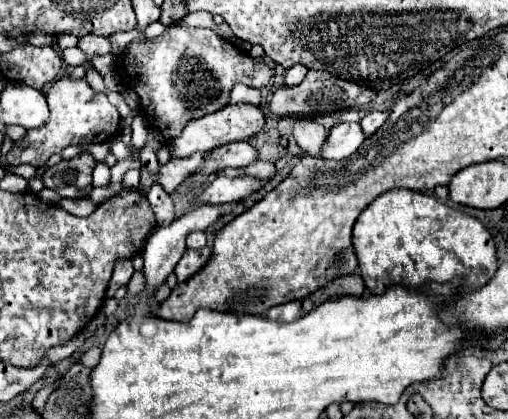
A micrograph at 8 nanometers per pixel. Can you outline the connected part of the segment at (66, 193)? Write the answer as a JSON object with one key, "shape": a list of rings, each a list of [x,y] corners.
{"shape":[[[81,151],[77,157],[69,161],[59,161],[55,167],[47,169],[41,175],[45,187],[55,189],[61,197],[75,199],[89,195],[91,187],[91,173],[95,169],[95,159],[89,151]]]}

